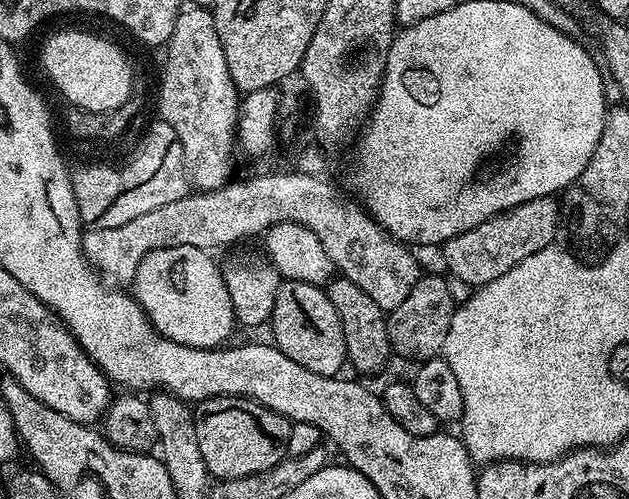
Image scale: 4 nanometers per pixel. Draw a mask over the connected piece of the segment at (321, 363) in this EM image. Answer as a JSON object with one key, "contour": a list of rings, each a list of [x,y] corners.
{"contour":[[[283,279],[277,289],[277,301],[273,305],[273,313],[269,320],[270,338],[276,347],[289,357],[289,361],[297,361],[312,373],[338,376],[347,363],[347,346],[345,333],[341,333],[341,317],[337,317],[337,309],[333,301],[329,301],[326,290],[305,281]]]}

